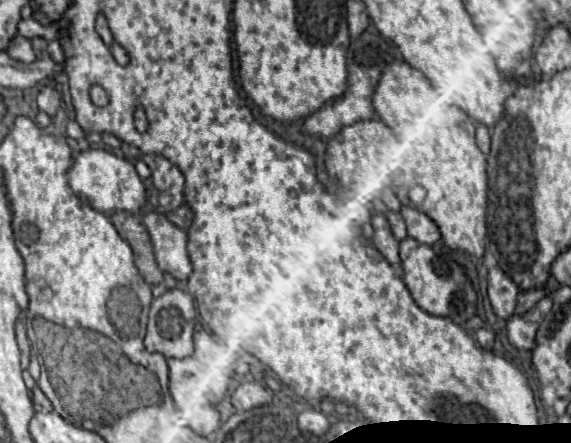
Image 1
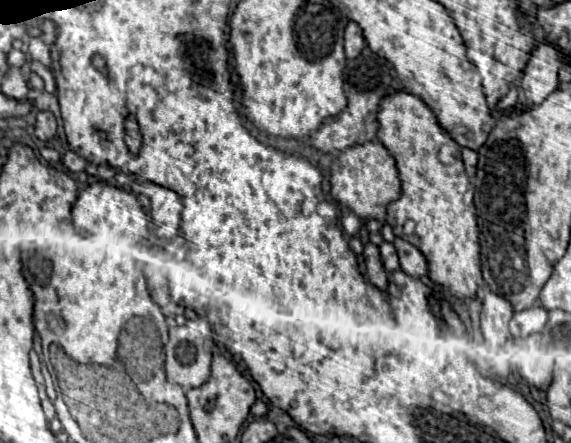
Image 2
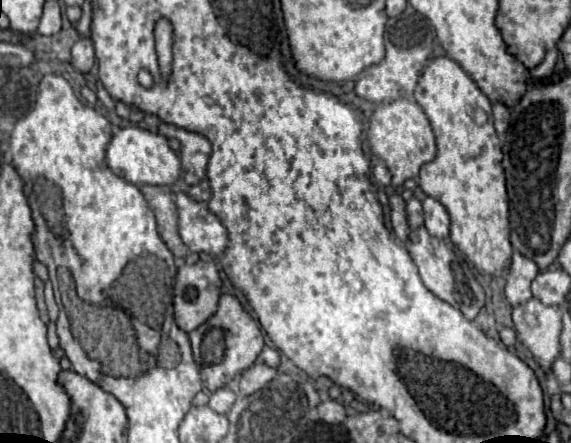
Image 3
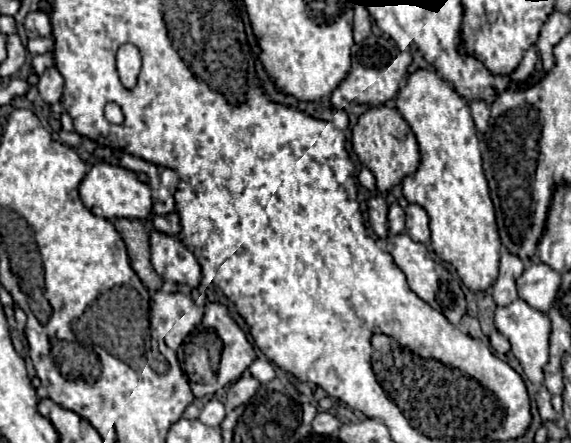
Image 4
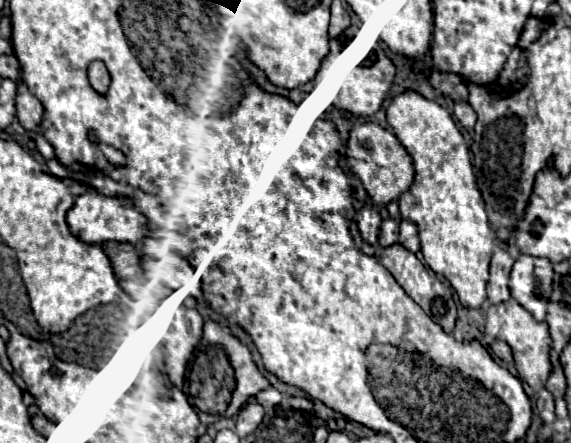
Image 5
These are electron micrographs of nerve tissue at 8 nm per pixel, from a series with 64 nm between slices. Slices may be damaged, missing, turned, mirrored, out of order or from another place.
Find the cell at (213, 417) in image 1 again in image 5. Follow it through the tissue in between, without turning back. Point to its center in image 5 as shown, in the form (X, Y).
(226, 442)

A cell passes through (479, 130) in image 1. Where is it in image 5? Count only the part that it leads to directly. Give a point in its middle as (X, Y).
(465, 114)

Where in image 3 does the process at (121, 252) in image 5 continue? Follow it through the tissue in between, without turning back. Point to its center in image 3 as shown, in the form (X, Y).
(161, 200)

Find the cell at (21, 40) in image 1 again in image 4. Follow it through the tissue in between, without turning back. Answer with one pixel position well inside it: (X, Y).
(16, 52)

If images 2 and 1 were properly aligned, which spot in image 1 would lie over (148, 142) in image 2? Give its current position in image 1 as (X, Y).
(150, 114)

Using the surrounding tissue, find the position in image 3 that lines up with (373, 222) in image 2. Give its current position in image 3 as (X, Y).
(402, 179)

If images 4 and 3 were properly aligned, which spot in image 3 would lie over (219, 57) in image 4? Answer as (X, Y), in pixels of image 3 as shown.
(254, 29)

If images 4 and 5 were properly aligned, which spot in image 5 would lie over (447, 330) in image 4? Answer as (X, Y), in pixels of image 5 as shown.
(445, 338)

